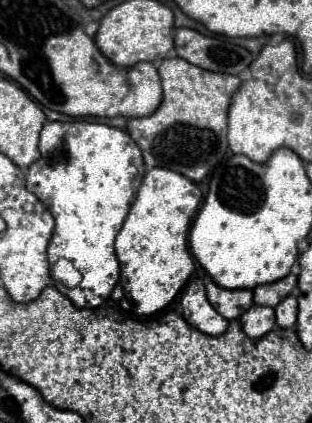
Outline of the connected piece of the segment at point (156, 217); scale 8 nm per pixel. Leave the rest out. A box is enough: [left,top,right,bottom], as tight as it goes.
[115,167,201,317]

